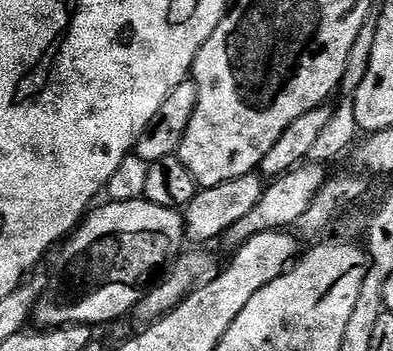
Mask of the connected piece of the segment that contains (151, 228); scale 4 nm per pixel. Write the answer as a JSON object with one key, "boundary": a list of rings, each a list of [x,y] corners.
{"boundary":[[[146,198],[138,199],[115,200],[112,204],[103,204],[99,209],[96,207],[88,211],[83,217],[79,227],[62,245],[63,273],[60,274],[59,281],[47,293],[44,291],[35,303],[33,320],[34,323],[39,323],[36,325],[40,329],[63,328],[67,324],[96,326],[95,324],[107,324],[110,320],[119,320],[126,312],[127,315],[134,313],[145,286],[152,283],[151,275],[158,268],[166,269],[184,251],[182,215],[176,209],[150,204]]]}

